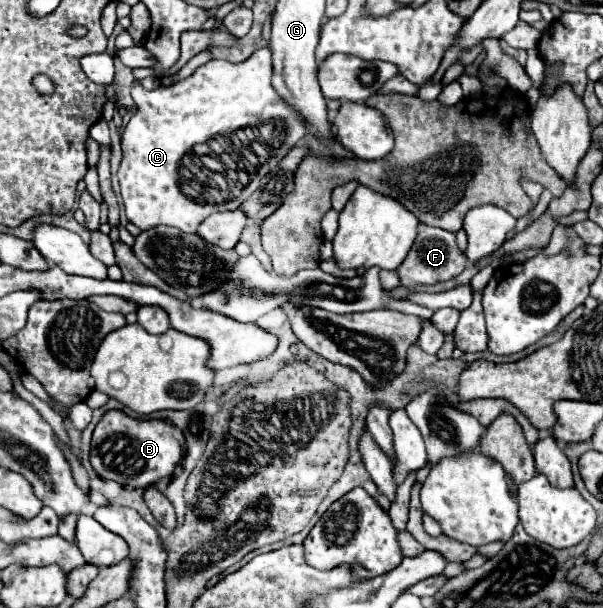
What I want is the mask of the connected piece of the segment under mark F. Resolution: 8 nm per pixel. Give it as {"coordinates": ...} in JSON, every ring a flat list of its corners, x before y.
{"coordinates":[[420,224,414,246,412,246,410,254,406,256,406,260,398,268,398,276,400,276,400,284,404,288,412,288,416,284,430,286,430,284,446,282,446,280,458,276,464,270,464,266,466,266,466,256,456,246,456,234]]}

